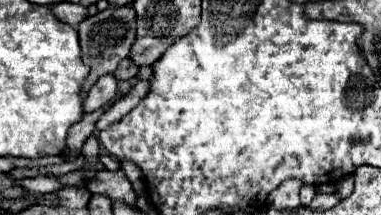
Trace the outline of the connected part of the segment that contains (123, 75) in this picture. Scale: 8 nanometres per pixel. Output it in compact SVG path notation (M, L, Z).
M126 57L120 61L118 69L114 71L114 77L116 79L132 79L132 77L136 77L136 73L138 73L138 67L132 63L132 59Z

